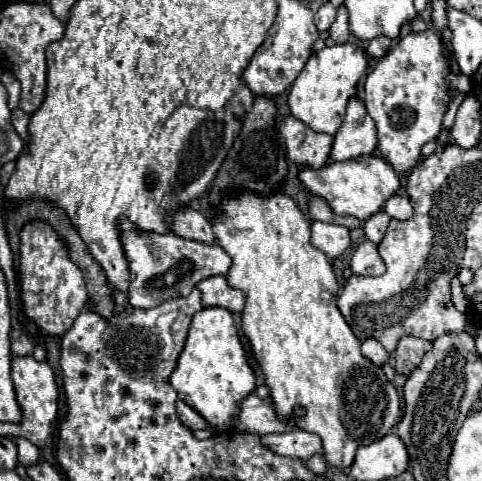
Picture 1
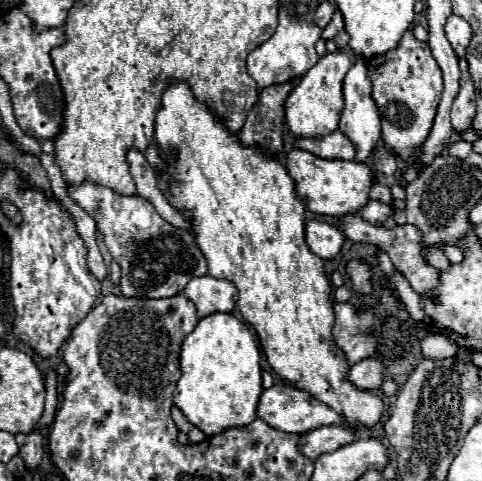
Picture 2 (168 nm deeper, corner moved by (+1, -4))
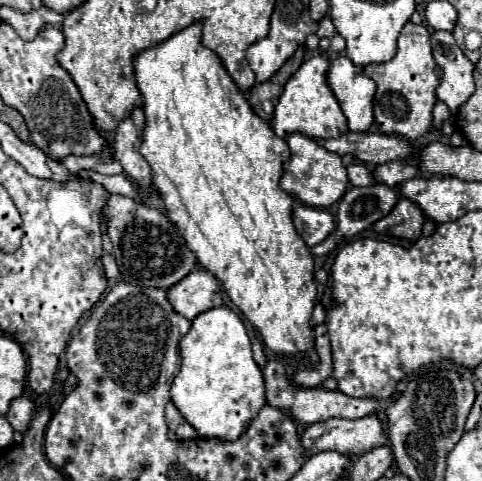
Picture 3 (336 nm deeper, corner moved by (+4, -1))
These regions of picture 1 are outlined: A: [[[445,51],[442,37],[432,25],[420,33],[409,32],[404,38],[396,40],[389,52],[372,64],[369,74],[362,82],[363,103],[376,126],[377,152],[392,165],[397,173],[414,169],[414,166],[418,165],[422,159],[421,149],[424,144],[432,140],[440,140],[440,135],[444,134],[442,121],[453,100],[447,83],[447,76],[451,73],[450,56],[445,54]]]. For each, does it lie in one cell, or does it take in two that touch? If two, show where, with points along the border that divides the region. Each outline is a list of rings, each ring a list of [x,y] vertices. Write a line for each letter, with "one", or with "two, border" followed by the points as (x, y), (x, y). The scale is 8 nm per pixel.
A: one

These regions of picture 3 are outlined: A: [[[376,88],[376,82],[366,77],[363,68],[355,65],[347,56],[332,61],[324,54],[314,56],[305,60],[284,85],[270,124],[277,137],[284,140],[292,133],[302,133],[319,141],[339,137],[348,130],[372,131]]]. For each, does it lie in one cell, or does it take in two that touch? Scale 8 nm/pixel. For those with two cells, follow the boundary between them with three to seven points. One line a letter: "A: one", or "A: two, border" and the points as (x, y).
A: two, border (331, 61), (327, 68), (327, 83), (341, 108), (349, 129)

